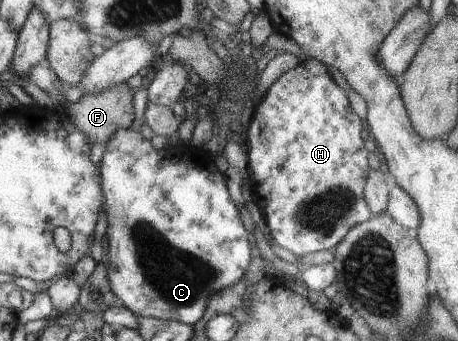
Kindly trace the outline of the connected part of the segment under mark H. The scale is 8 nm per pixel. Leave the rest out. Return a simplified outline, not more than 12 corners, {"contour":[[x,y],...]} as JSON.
{"contour":[[303,57],[245,139],[270,235],[297,257],[372,217],[363,120]]}

